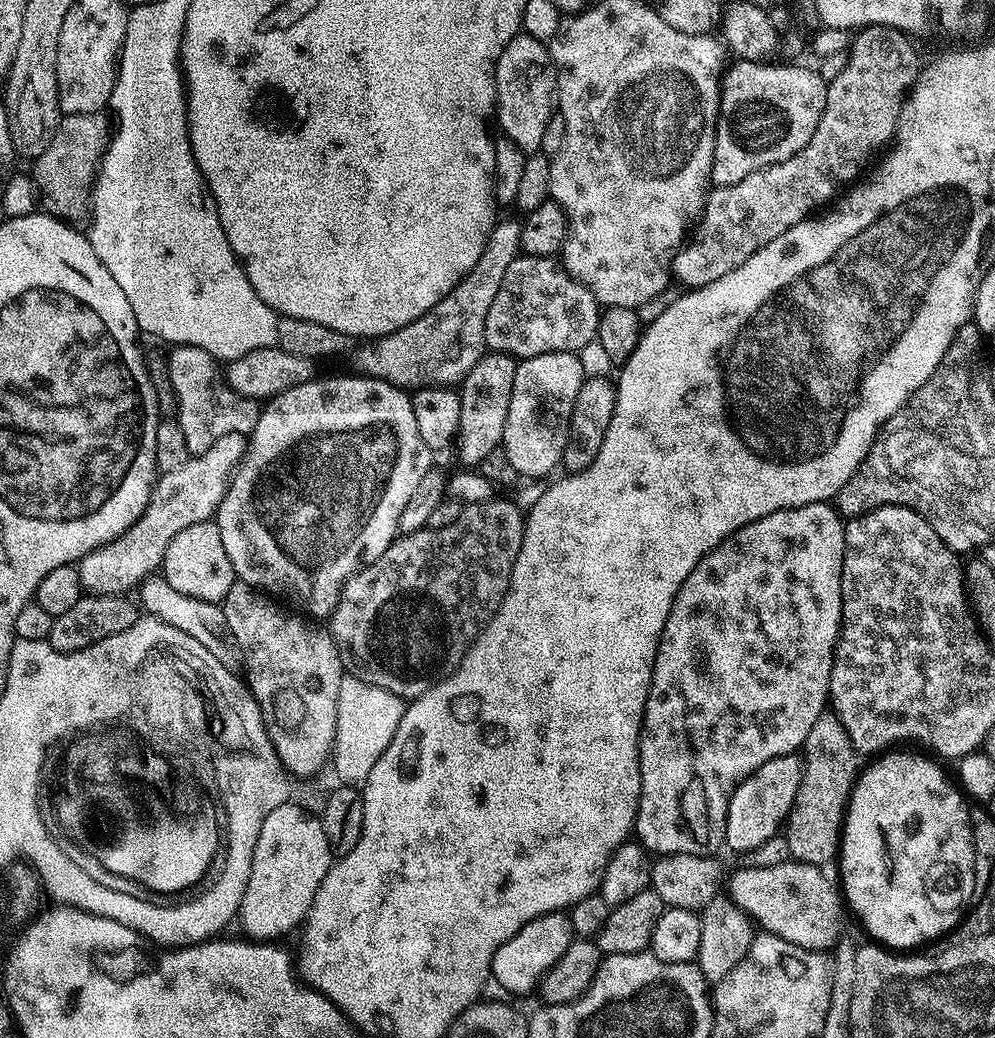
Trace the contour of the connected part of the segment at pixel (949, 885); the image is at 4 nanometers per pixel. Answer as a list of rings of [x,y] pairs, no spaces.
[[[889,750],[877,755],[872,764],[863,769],[856,784],[852,788],[852,796],[848,799],[848,813],[844,815],[844,830],[840,837],[840,880],[842,896],[847,907],[860,915],[864,928],[869,932],[873,941],[879,942],[889,950],[916,950],[929,942],[939,941],[947,937],[965,915],[966,909],[973,903],[972,891],[974,890],[974,842],[972,841],[972,822],[970,808],[964,805],[966,796],[955,783],[948,781],[948,776],[939,768],[935,759],[921,754],[916,750]]]

